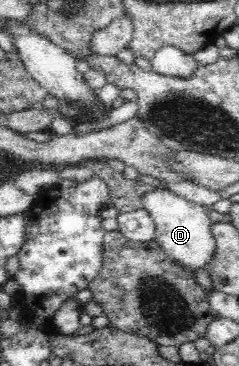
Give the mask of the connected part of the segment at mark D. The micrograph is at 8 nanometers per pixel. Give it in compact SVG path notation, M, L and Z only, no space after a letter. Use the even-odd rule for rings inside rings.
M158 188L145 193L143 208L151 214L156 225L155 241L167 258L174 260L180 267L195 272L198 269L209 271L214 260L216 243L211 233L211 221L203 205L195 204L167 188Z

